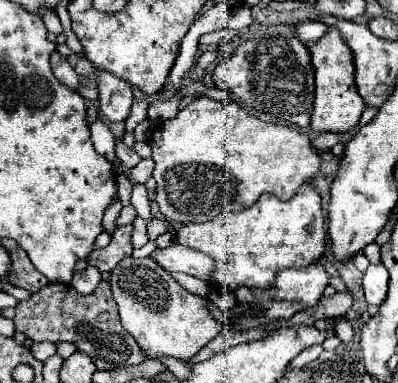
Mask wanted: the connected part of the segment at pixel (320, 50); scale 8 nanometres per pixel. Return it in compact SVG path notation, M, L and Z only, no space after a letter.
M330 27L320 41L308 43L308 49L312 53L312 65L316 69L316 99L310 117L310 129L316 133L346 133L354 129L366 105L354 85L354 57L348 45L342 41L336 27Z

